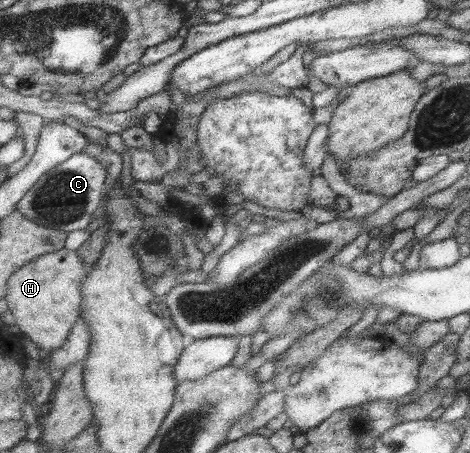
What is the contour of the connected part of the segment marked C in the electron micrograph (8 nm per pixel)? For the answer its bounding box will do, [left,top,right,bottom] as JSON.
[16,152,106,234]

